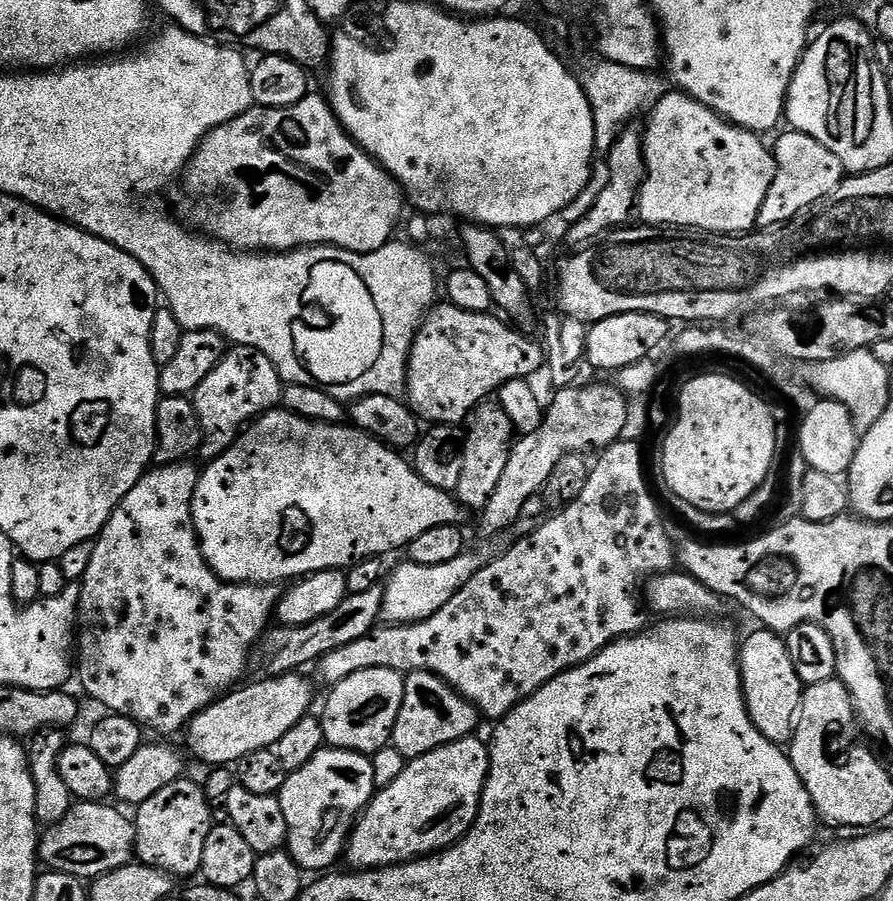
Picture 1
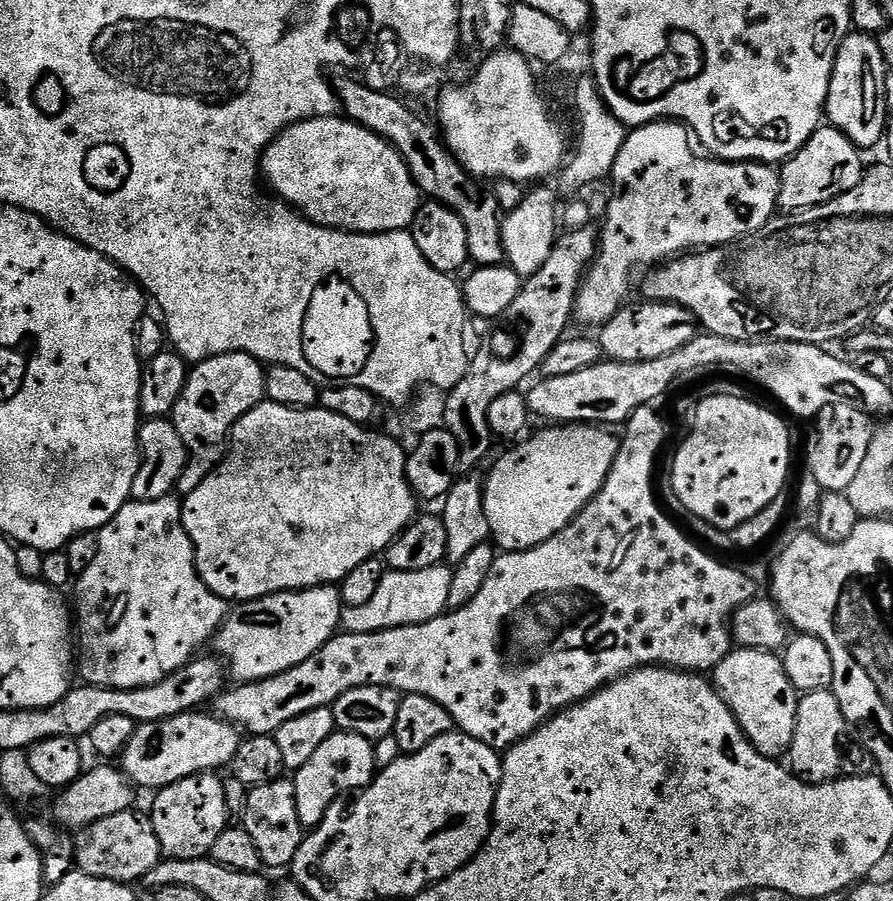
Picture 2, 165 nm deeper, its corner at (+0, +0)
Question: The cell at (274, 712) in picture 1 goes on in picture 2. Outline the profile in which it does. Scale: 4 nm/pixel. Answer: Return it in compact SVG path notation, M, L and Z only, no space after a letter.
M183 712L162 722L141 724L122 753L122 772L137 789L159 790L202 772L227 769L242 739L241 729L215 714Z

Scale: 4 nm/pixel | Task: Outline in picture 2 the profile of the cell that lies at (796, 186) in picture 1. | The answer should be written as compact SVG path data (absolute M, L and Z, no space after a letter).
M821 126L815 134L795 152L789 160L784 161L780 173L780 203L779 207L785 213L795 214L807 212L809 208L817 208L858 186L864 177L866 163L861 149L857 148L846 134L837 128Z

